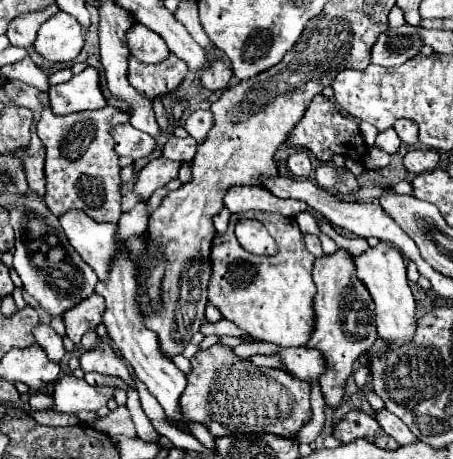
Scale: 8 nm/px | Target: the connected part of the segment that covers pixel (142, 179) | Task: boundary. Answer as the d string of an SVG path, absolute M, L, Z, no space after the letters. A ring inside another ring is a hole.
M159 157L159 159L149 161L141 169L141 173L137 173L135 191L139 193L141 199L149 199L155 189L165 187L169 181L177 179L181 165L183 165L181 161L169 161L165 157Z

